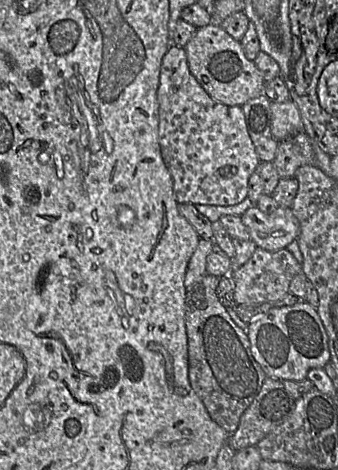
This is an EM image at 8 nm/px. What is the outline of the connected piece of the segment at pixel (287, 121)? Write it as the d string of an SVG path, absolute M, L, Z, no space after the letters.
M295 102L271 104L271 128L278 142L303 132L301 114Z

